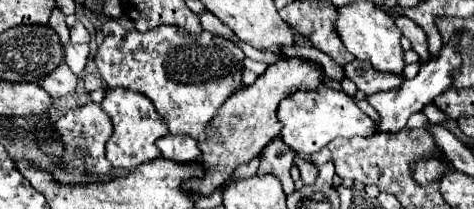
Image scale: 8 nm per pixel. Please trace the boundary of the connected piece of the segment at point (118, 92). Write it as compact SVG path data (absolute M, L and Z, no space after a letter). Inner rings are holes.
M106 89L102 107L114 123L114 133L106 143L106 159L114 167L136 169L138 165L160 157L160 151L154 145L154 141L162 135L168 135L168 127L158 115L154 103L146 95L132 89Z

